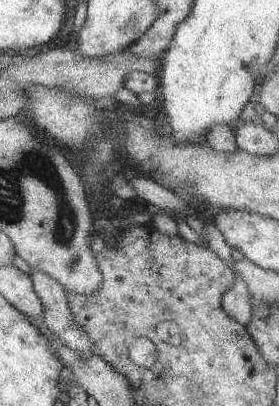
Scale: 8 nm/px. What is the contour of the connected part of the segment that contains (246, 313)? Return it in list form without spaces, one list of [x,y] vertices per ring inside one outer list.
[[[234,272],[234,276],[233,287],[223,294],[222,308],[229,317],[246,326],[252,318],[251,295],[245,280],[238,272]]]

